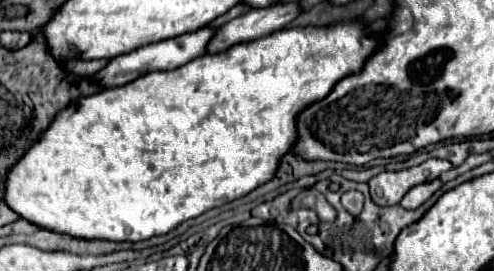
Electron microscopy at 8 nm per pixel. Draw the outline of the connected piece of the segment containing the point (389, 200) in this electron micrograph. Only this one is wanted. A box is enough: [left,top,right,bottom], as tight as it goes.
[368,158,452,206]

